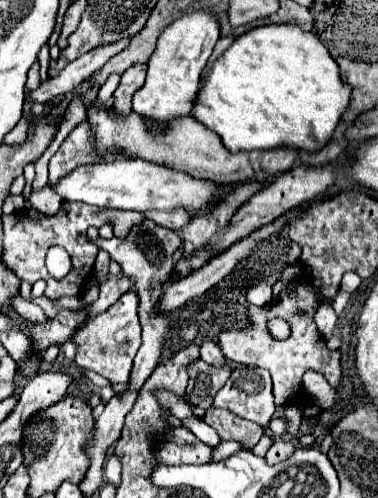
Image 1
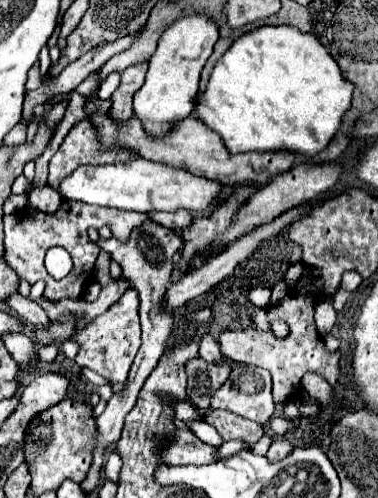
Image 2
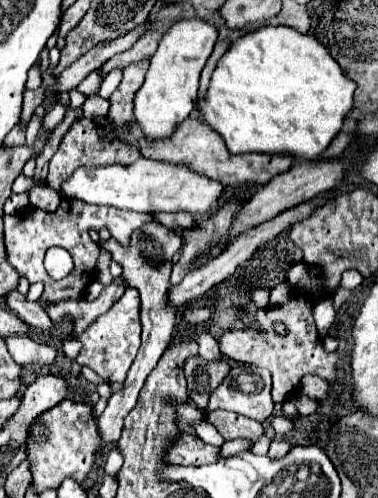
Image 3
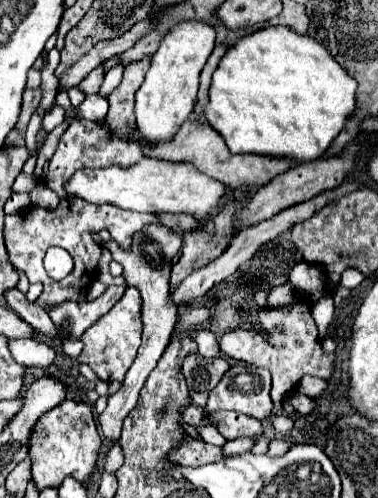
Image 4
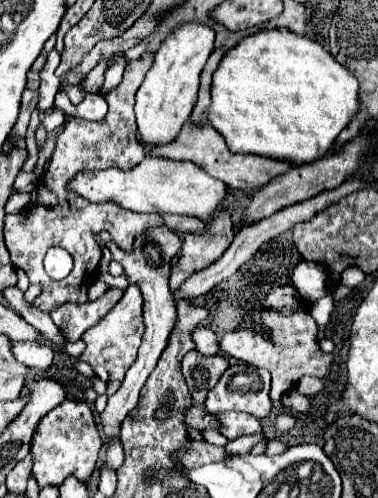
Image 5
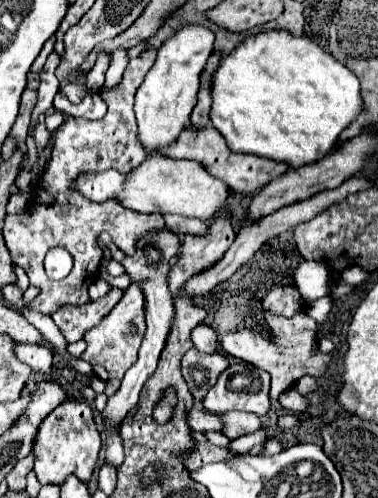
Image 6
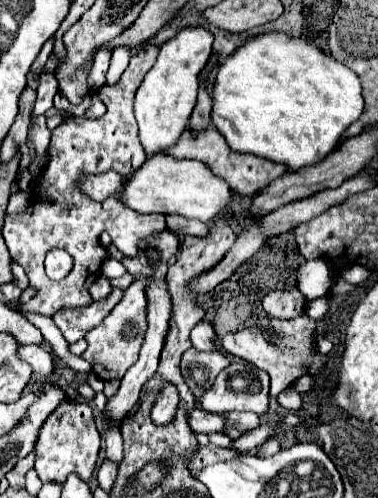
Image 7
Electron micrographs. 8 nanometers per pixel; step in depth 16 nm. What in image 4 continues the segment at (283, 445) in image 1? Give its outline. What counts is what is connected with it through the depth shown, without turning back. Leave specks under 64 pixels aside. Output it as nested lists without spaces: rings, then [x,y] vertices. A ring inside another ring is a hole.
[[[274,438],[270,442],[266,454],[270,457],[282,456],[286,453],[286,450],[288,450],[288,448],[290,448],[290,444],[288,444],[288,442],[284,442],[284,440],[278,440],[278,438]]]

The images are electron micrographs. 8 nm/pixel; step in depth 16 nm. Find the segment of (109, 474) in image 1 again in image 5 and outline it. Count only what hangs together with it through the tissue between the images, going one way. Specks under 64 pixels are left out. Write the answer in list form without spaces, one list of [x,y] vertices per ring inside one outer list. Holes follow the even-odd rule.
[[[112,436],[112,440],[106,442],[108,450],[106,450],[106,466],[108,468],[120,468],[122,466],[122,444],[118,436]]]

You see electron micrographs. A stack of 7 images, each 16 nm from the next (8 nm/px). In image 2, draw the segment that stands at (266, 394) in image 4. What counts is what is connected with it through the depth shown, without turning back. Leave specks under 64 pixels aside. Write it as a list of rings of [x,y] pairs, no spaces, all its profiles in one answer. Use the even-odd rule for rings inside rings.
[[[238,364],[232,368],[228,380],[212,394],[210,410],[230,410],[264,424],[274,412],[274,400],[270,390],[272,382],[268,370]]]

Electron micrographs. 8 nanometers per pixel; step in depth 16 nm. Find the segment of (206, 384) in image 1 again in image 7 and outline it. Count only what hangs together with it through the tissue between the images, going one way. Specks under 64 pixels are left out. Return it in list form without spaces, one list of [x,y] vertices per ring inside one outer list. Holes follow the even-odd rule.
[[[188,348],[182,356],[180,370],[190,392],[198,400],[214,384],[218,372],[224,370],[228,364],[230,364],[228,356],[224,356],[218,348],[212,348],[212,352],[200,352],[196,348]]]

